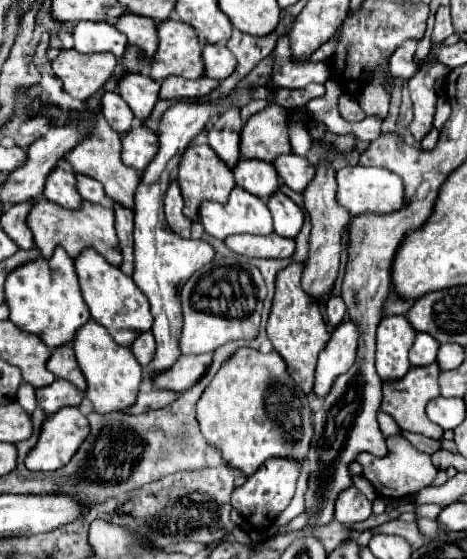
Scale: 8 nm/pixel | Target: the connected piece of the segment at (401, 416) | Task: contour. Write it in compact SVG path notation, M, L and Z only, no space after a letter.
M430 363L426 367L410 367L410 371L406 373L406 377L402 381L392 381L390 385L384 383L384 401L382 401L382 411L392 415L396 419L396 423L404 429L404 431L412 431L412 433L420 433L424 437L430 439L442 439L442 427L438 427L436 423L432 423L426 415L426 403L430 399L436 399L440 395L440 387L438 387L438 363Z

